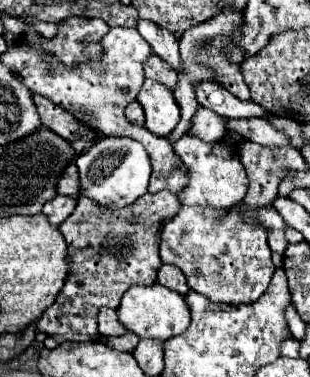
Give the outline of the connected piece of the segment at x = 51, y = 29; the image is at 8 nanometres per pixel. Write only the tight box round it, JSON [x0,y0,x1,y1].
[27,22,59,38]

